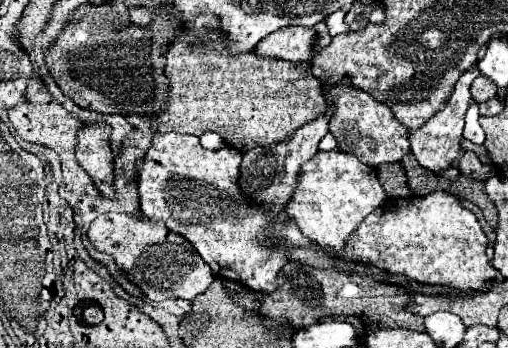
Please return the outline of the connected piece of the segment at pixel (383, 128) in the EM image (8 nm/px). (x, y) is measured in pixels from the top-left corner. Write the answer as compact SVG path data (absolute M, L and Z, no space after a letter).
M348 79L330 89L326 99L334 101L336 105L336 113L330 121L330 133L336 137L340 151L356 155L368 167L378 167L382 163L400 163L402 157L410 153L408 127L402 125L386 105L380 105L368 93L350 87Z

